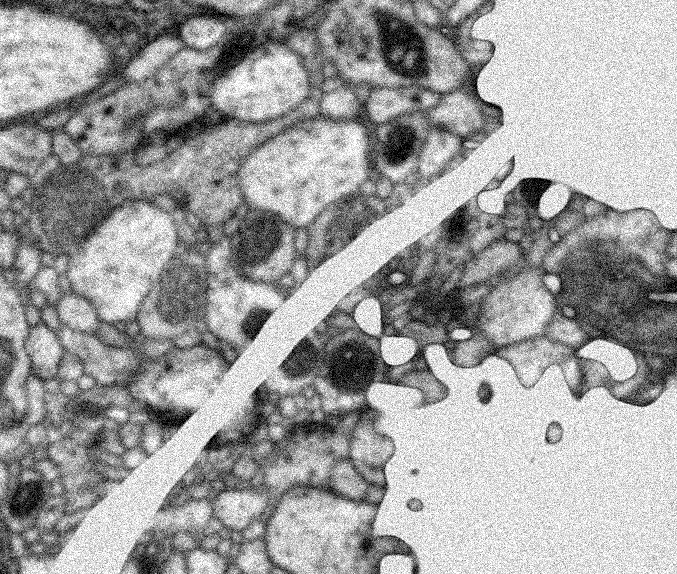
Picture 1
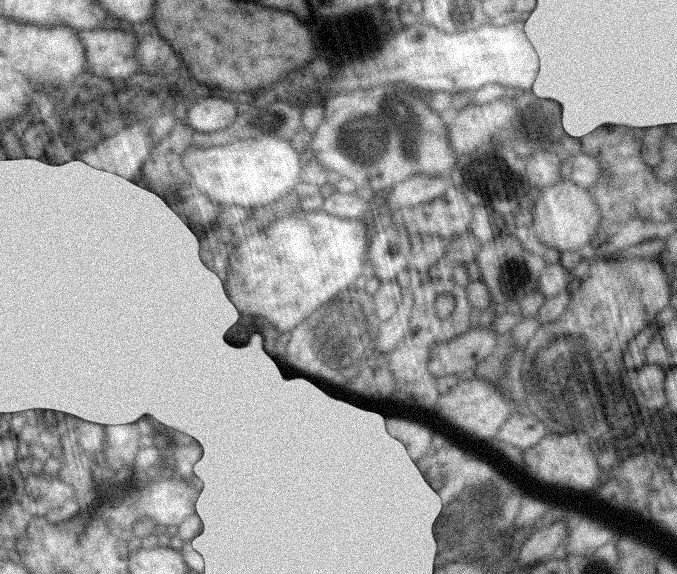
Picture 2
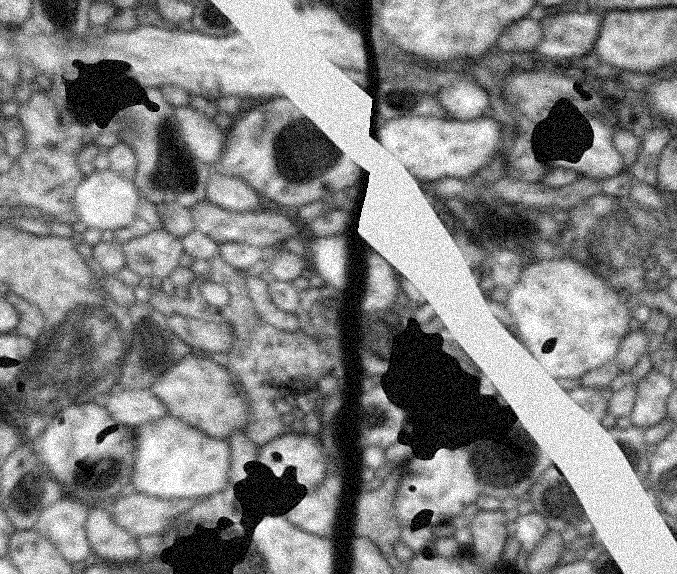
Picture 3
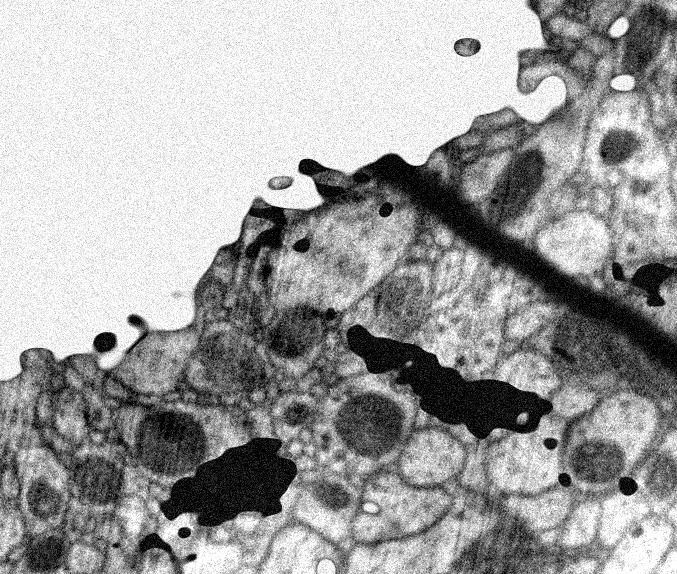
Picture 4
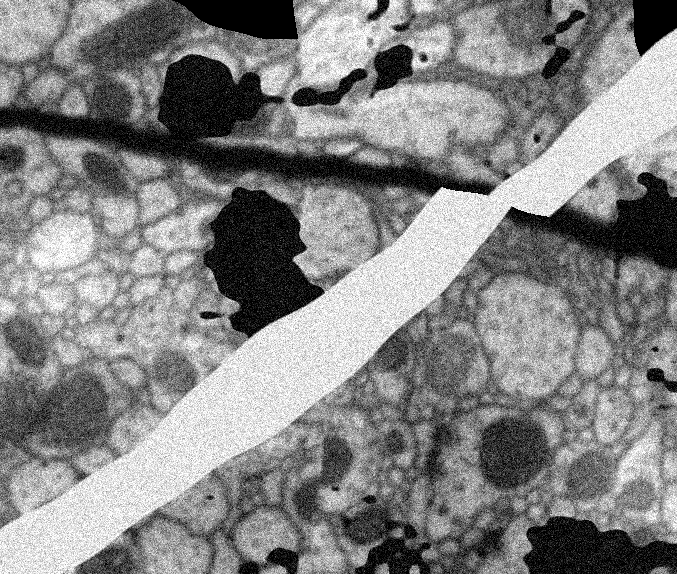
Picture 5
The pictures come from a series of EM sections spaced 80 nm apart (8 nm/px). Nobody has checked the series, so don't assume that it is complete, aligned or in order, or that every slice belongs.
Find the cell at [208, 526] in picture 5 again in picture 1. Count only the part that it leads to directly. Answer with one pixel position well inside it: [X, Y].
[519, 309]

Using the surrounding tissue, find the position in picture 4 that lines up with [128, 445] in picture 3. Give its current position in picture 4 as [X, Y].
[580, 436]

